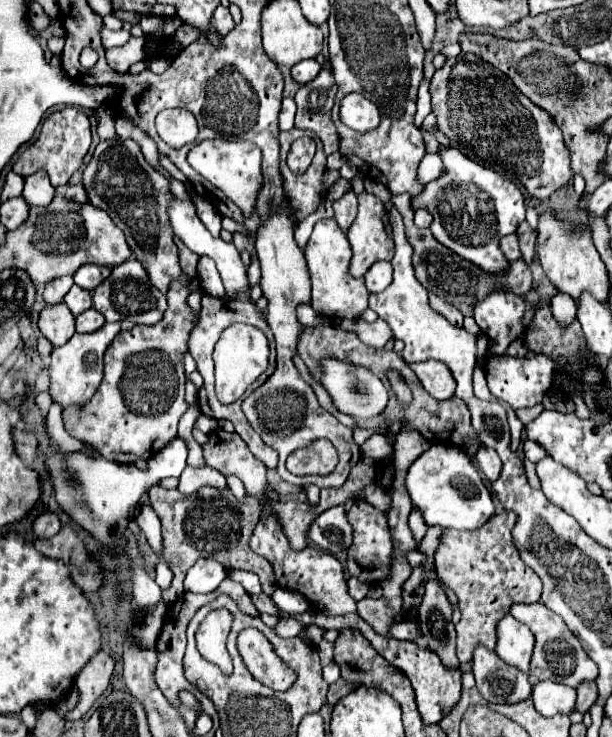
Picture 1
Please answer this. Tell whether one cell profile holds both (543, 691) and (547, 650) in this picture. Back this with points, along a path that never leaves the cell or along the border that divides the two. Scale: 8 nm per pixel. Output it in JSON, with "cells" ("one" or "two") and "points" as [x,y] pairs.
{"cells":"two","points":[[533,684],[536,684],[538,681],[548,680],[554,681],[554,683],[563,683],[566,685],[571,685],[572,687],[576,688]]}

